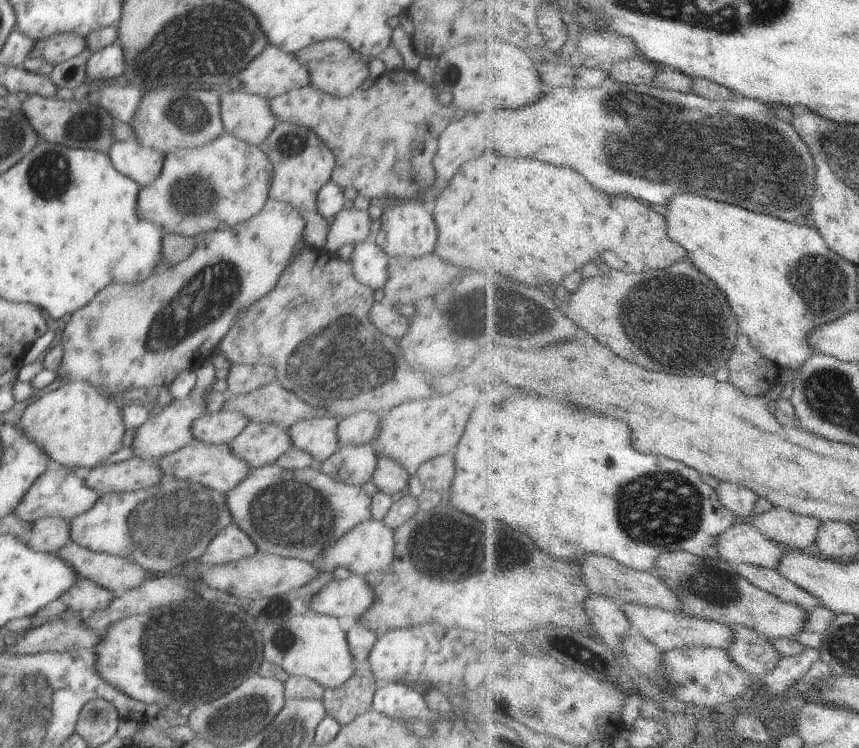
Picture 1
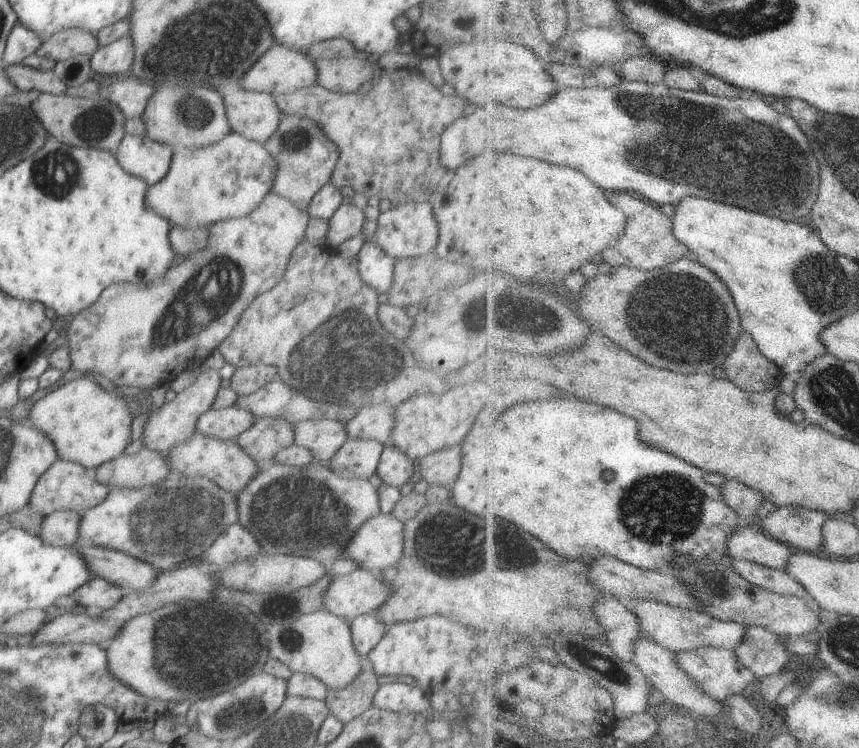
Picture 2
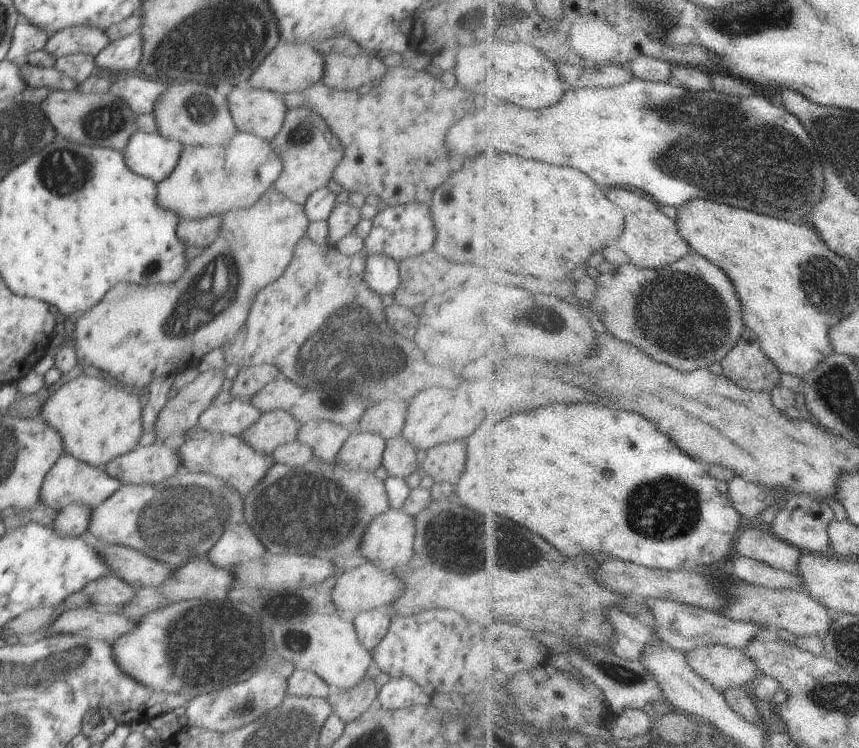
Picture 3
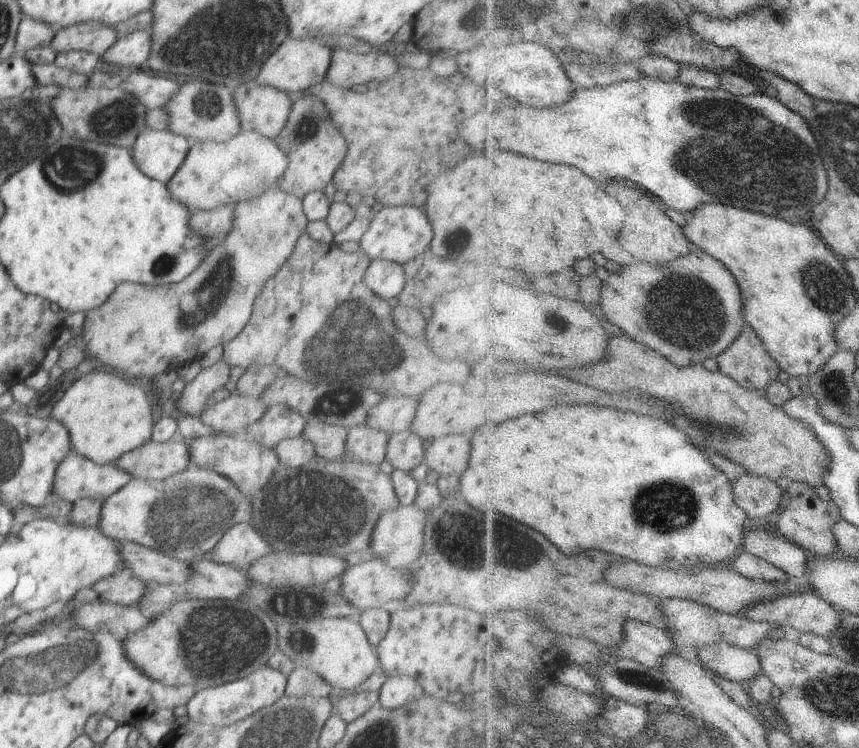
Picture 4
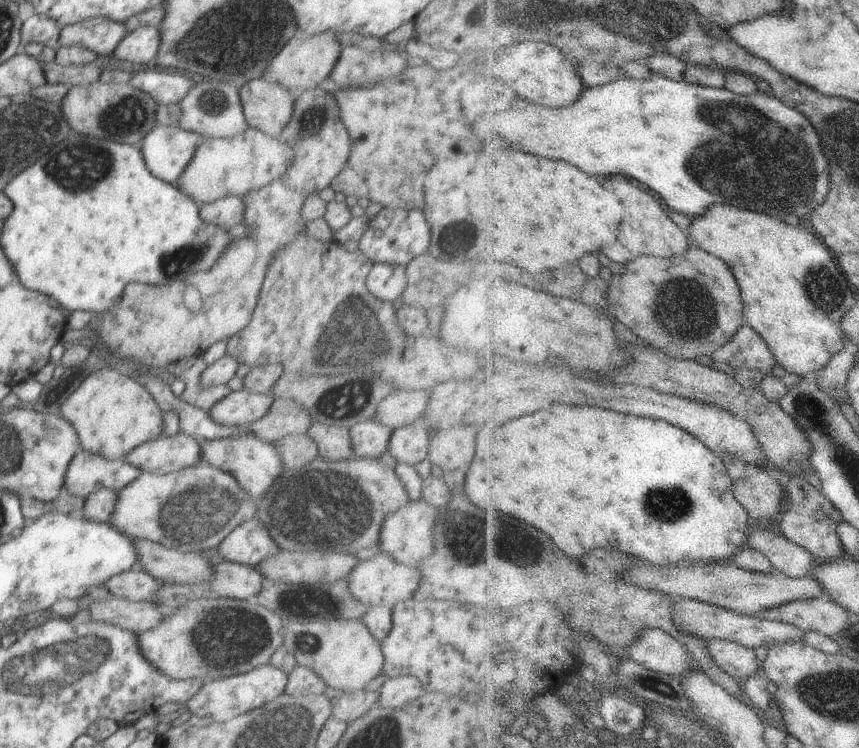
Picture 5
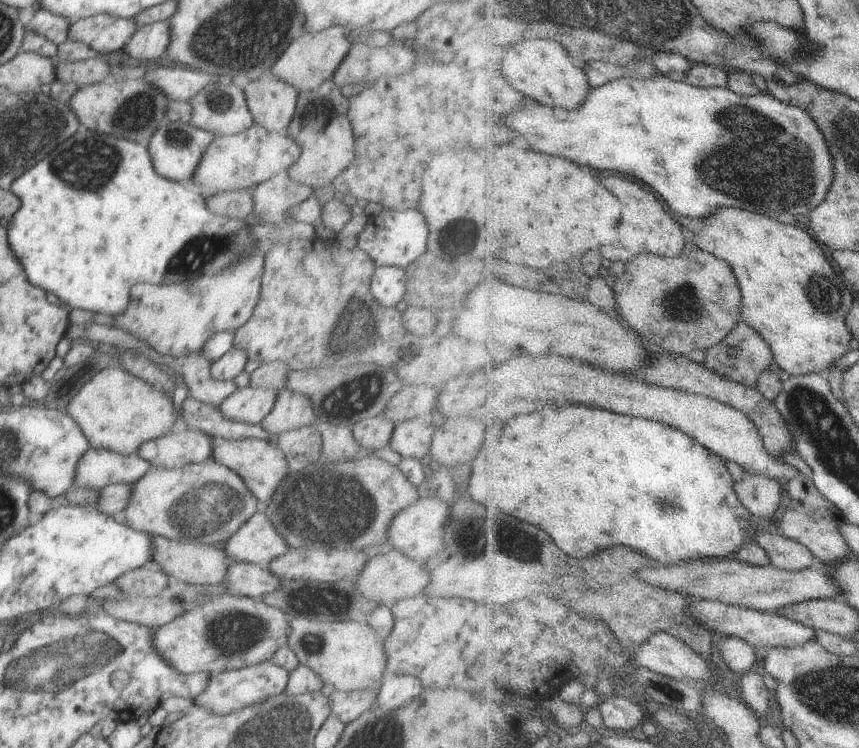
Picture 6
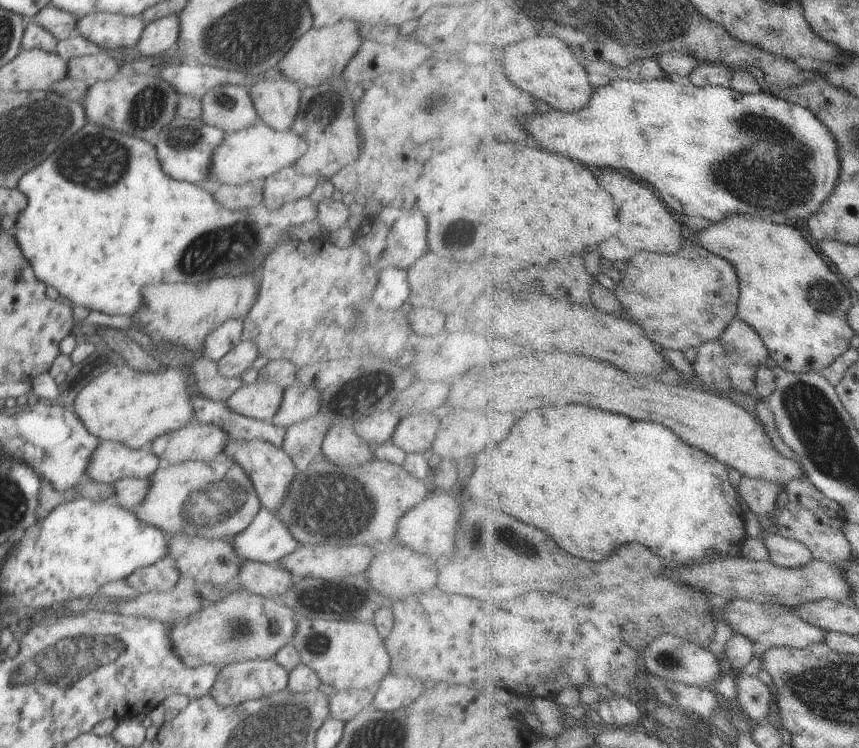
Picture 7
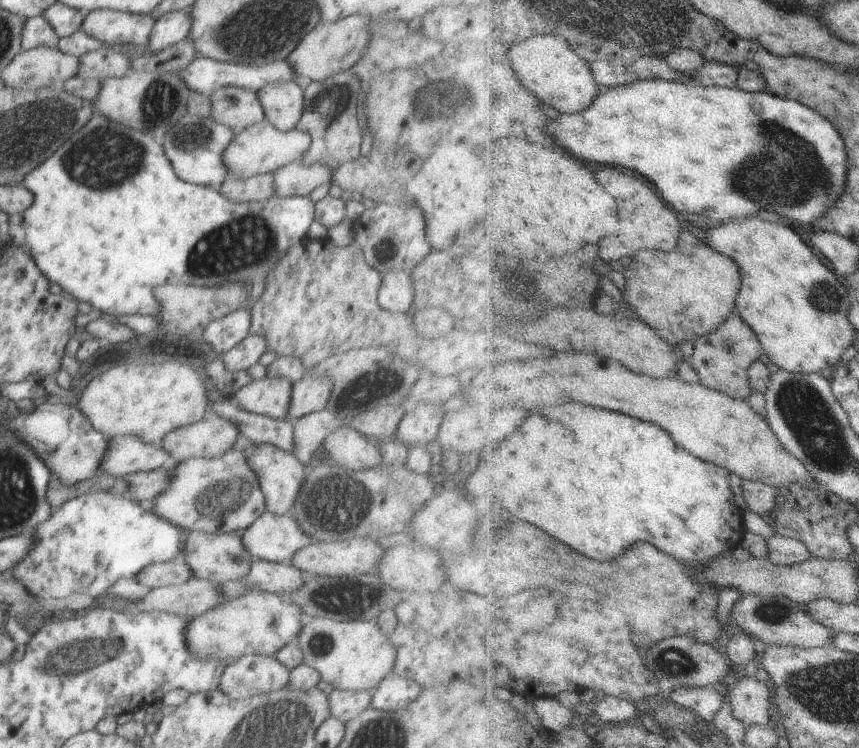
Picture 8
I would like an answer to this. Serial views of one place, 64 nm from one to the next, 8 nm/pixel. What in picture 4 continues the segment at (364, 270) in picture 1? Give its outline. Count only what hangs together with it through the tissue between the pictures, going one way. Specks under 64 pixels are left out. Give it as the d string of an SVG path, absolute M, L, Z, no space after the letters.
M374 259L366 269L365 284L385 300L398 296L404 288L403 266L388 259Z

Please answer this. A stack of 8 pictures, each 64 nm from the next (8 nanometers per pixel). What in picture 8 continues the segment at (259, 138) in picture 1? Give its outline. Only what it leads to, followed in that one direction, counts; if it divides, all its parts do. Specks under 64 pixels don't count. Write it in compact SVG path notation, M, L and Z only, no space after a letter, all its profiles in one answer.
M297 80L276 81L261 86L257 90L256 96L262 105L265 121L281 131L289 131L296 128L297 122L301 119L308 106L303 89L304 84Z

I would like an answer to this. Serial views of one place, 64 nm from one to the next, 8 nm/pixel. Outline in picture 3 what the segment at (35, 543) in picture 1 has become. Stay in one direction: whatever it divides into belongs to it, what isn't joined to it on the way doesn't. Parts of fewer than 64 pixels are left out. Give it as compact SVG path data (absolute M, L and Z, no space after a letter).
M68 505L57 512L51 529L61 537L82 537L87 534L91 510L82 505Z

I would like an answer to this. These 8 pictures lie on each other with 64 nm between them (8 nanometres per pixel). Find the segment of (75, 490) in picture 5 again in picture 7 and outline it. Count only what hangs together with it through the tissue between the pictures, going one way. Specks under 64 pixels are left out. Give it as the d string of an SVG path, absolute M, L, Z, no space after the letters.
M104 441L90 455L86 481L112 484L125 478L146 479L162 465L150 448L132 450L127 445Z

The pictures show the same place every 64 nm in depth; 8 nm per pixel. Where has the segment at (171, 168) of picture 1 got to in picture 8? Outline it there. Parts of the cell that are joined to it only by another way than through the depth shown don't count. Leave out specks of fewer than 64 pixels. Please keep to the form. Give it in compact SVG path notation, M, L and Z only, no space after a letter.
M262 121L236 132L231 143L227 144L221 159L227 168L228 176L234 174L236 179L246 180L256 174L274 173L283 166L300 160L308 150L310 143L310 135L298 128L281 131L270 123Z

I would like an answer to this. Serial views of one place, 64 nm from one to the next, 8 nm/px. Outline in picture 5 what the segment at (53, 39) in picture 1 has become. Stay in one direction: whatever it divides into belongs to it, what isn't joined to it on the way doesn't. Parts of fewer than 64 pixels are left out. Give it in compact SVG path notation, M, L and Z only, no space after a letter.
M102 17L88 18L66 25L59 34L60 47L82 47L97 55L112 55L116 45L126 36L125 24Z

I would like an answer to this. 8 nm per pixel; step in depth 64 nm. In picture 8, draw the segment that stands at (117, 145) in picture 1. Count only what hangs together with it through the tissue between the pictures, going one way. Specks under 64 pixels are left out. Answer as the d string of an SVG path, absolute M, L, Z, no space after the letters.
M187 114L170 126L162 146L178 178L194 184L198 182L219 186L228 174L221 156L235 134L235 130L218 124L212 117L201 118Z

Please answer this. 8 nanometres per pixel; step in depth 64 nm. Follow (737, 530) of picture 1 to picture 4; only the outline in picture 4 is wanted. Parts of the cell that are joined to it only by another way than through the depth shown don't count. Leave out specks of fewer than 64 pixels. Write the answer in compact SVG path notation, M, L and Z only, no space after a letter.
M763 525L762 528L746 533L743 551L770 561L792 577L805 574L811 554L786 537L778 536L771 527Z

